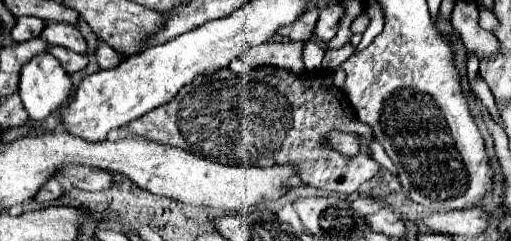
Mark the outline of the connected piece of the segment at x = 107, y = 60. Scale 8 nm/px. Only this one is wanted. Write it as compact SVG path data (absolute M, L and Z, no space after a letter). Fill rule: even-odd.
M99 42L99 48L97 48L95 56L97 56L97 62L99 62L99 66L103 70L113 70L113 68L117 68L123 62L123 58L115 50L111 50L107 44L103 44L103 42Z

